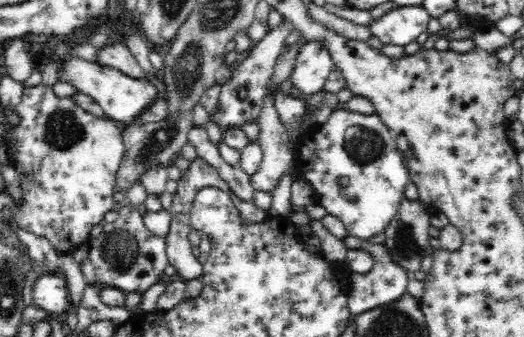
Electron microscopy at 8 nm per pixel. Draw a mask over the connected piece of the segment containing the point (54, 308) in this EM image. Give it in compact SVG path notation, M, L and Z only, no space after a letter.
M43 274L42 277L38 277L32 291L36 305L49 315L66 314L71 305L66 281L56 274Z

